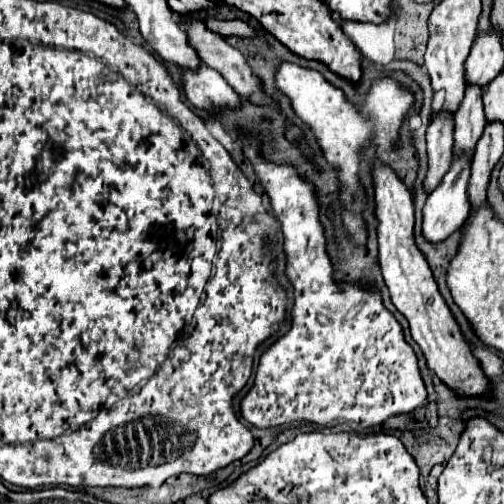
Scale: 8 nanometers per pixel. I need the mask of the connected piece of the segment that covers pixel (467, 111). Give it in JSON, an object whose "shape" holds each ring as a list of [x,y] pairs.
{"shape":[[[466,86],[464,98],[460,102],[460,110],[456,110],[454,154],[474,152],[474,146],[486,126],[484,104],[480,102],[480,94],[482,94],[480,86]]]}

